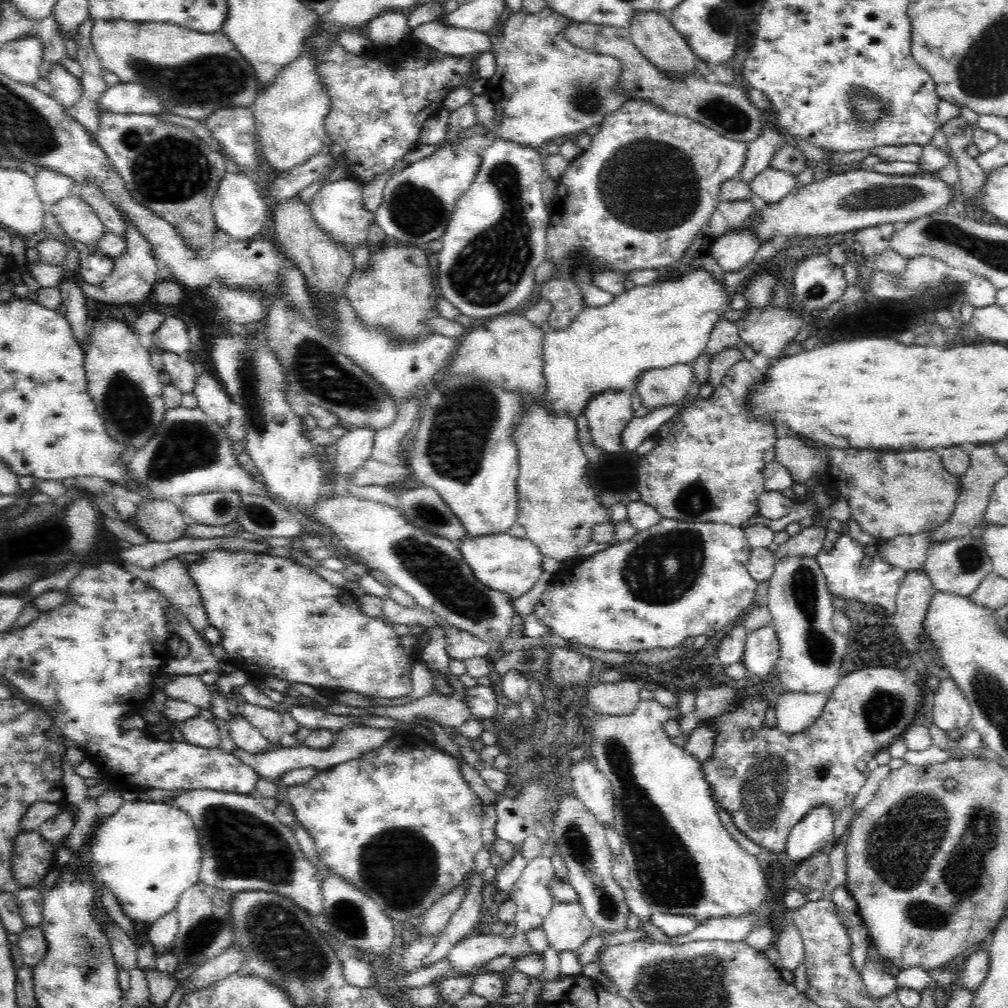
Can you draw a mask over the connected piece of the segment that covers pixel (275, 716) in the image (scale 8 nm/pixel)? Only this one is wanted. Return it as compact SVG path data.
M244 702L241 715L248 719L270 742L280 742L284 736L283 718L277 710Z

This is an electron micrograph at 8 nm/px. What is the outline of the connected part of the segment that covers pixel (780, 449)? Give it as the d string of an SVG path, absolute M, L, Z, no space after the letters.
M804 437L778 438L775 444L775 461L783 464L793 476L794 482L805 484L815 474L826 489L838 490L848 501L851 517L862 526L875 543L890 540L894 536L917 535L922 531L934 531L945 523L954 512L958 496L962 492L960 476L950 474L943 465L939 449L910 450L896 454L880 454L854 448L826 448L810 446Z

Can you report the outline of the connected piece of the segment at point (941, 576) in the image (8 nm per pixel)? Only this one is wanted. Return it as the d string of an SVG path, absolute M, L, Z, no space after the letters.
M977 534L954 537L934 543L928 552L923 569L938 592L967 597L976 590L987 574L993 572L993 564L986 551L986 545L982 543L980 534Z

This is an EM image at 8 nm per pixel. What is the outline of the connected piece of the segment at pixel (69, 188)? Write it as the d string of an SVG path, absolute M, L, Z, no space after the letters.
M40 168L33 179L36 192L44 204L54 204L79 191L78 184L69 176L54 172L49 168Z

